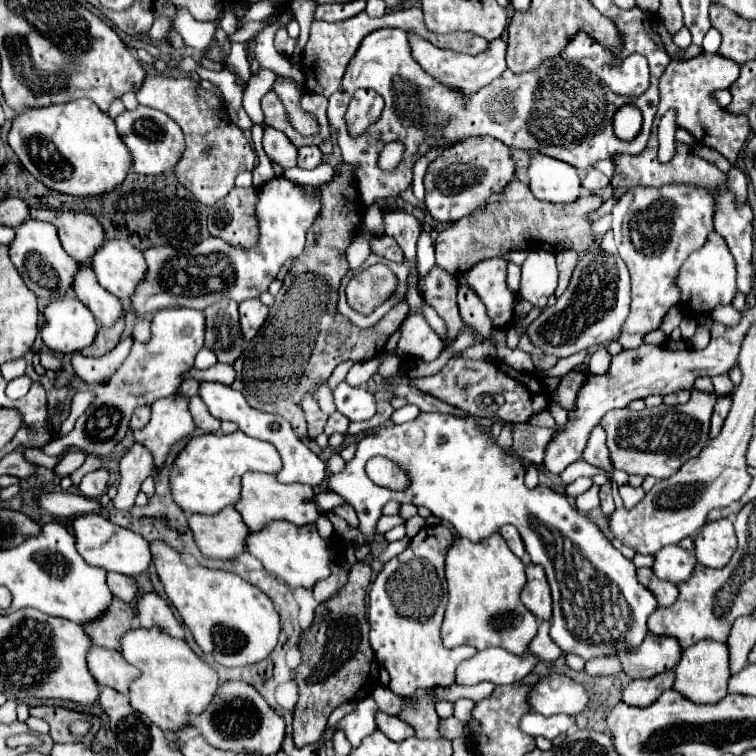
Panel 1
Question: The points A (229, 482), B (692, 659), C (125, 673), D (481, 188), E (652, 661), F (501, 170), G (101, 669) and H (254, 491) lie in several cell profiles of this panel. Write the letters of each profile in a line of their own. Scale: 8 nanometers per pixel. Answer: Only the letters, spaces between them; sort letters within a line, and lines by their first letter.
A
B
C G
D F
E
H

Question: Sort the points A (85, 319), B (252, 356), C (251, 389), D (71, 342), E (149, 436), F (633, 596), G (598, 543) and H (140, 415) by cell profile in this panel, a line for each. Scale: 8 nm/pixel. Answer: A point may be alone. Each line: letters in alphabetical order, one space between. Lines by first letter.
A D
B C
E
F G
H

